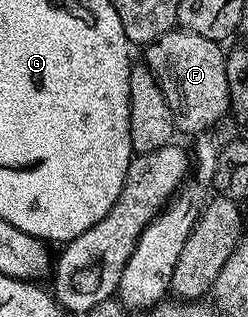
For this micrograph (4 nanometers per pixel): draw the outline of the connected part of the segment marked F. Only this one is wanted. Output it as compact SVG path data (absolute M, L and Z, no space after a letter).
M173 30L162 34L162 38L147 45L143 52L143 63L162 90L172 127L177 133L204 132L214 127L223 116L225 119L229 115L224 69L226 52L217 41L198 38L198 34L183 30Z

